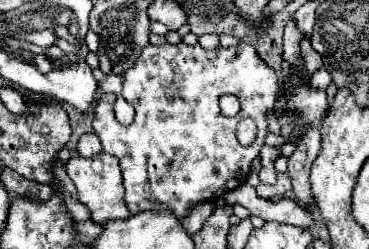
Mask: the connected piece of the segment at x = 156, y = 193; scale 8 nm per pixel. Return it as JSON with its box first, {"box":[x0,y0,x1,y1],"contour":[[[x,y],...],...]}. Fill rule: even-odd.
{"box":[94,43,278,219],"contour":[[[164,43],[160,47],[148,45],[142,49],[142,55],[124,75],[122,97],[136,109],[136,117],[130,125],[120,125],[114,117],[116,95],[102,95],[94,109],[94,133],[100,137],[100,143],[106,153],[120,159],[124,187],[126,187],[126,203],[130,213],[136,215],[140,211],[164,211],[170,209],[178,219],[186,217],[188,207],[198,201],[214,201],[222,195],[222,191],[232,191],[238,185],[246,183],[250,163],[258,157],[260,147],[264,145],[264,137],[268,133],[266,111],[274,109],[278,95],[278,77],[274,69],[270,69],[256,53],[254,47],[240,43],[238,47],[218,47],[214,51],[202,49],[200,45],[170,45]],[[230,93],[240,99],[240,113],[236,117],[224,117],[218,107],[220,95]],[[240,119],[254,119],[258,125],[258,135],[252,145],[244,147],[236,139],[236,125]]]}

